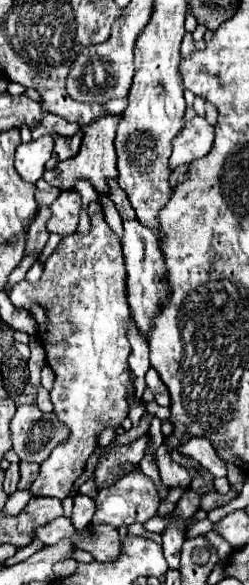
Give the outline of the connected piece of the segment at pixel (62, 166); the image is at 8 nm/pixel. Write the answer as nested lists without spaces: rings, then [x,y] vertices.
[[[106,115],[90,125],[84,127],[84,139],[82,139],[82,147],[80,153],[74,159],[68,159],[66,163],[58,163],[54,167],[54,173],[44,173],[46,183],[50,183],[52,187],[60,189],[60,191],[76,191],[74,183],[80,179],[88,179],[92,183],[92,187],[98,193],[108,193],[108,185],[106,179],[116,179],[118,171],[116,171],[116,151],[114,151],[114,137],[116,137],[116,127],[118,127],[120,115]]]

